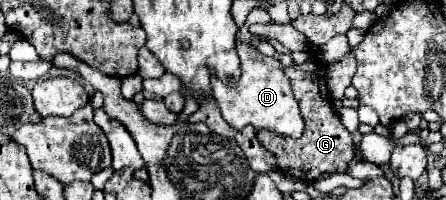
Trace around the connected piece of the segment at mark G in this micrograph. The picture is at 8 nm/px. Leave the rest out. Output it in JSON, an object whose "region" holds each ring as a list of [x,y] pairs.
{"region":[[[309,61],[305,65],[285,67],[285,73],[291,79],[293,93],[297,97],[301,113],[305,115],[305,123],[307,123],[305,135],[301,139],[281,139],[279,135],[269,135],[269,131],[261,131],[261,135],[257,135],[259,143],[277,157],[277,169],[281,173],[289,177],[297,177],[305,183],[313,183],[319,175],[345,173],[349,161],[355,157],[353,141],[351,141],[351,133],[343,127],[339,115],[333,111],[325,83],[325,71],[315,61]]]}

